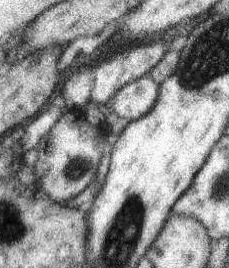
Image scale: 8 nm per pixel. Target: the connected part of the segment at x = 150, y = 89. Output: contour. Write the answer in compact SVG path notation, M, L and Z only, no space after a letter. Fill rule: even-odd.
M150 75L138 77L122 85L108 102L119 118L130 122L142 117L152 109L158 97L158 84L150 79Z

